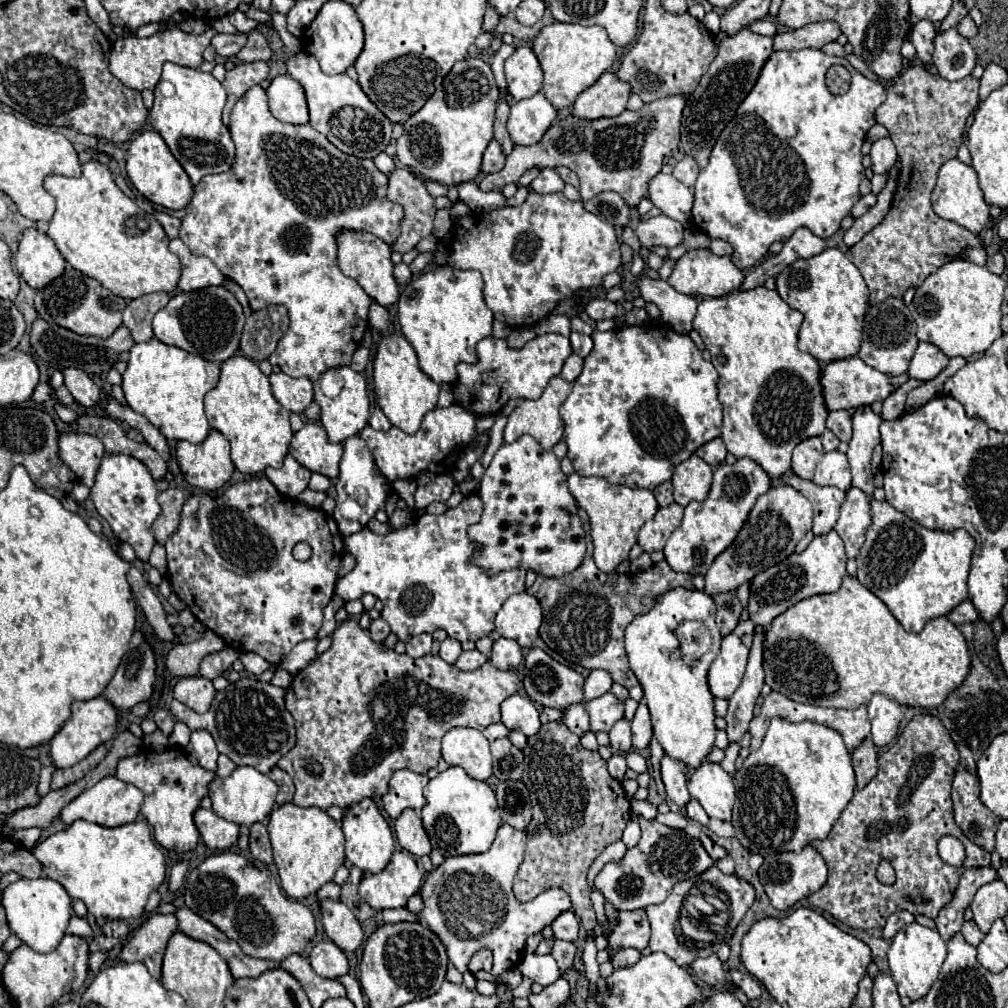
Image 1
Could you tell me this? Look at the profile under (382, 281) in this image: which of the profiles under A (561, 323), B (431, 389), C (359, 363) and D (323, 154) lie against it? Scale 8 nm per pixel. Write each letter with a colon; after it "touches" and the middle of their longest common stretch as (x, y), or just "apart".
A: apart
B: apart
C: apart
D: touches (337, 258)

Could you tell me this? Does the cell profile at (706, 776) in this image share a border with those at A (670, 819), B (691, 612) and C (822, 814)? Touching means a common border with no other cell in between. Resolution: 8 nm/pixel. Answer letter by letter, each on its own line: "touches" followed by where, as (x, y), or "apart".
A: apart
B: touches (698, 765)
C: touches (735, 797)

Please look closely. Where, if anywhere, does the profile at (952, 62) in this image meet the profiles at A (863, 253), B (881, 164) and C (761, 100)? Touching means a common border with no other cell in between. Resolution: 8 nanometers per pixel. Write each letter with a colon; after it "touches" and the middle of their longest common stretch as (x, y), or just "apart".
A: touches (948, 79)
B: apart
C: apart

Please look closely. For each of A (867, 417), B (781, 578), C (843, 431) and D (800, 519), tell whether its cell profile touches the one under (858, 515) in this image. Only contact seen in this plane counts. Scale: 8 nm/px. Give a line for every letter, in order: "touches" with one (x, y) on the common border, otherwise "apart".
A: touches (862, 490)
B: touches (843, 542)
C: apart
D: apart

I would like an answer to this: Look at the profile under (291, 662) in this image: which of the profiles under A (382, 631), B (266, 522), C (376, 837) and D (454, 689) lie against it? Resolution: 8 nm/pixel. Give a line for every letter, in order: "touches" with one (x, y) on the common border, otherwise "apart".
A: apart
B: touches (293, 647)
C: apart
D: touches (305, 666)

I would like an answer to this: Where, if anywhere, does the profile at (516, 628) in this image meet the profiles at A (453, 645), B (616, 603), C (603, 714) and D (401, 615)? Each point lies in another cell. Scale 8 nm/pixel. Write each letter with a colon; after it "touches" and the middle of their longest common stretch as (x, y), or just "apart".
A: apart
B: touches (541, 609)
C: apart
D: touches (503, 603)

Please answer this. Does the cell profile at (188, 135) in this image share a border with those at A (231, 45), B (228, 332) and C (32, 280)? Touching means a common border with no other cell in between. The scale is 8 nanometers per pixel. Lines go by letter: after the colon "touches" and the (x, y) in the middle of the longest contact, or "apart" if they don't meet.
A: apart
B: apart
C: apart

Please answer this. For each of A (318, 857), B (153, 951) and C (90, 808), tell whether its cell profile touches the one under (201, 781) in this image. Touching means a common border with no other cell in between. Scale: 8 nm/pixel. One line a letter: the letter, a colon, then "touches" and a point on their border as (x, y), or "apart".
A: apart
B: apart
C: touches (135, 787)

